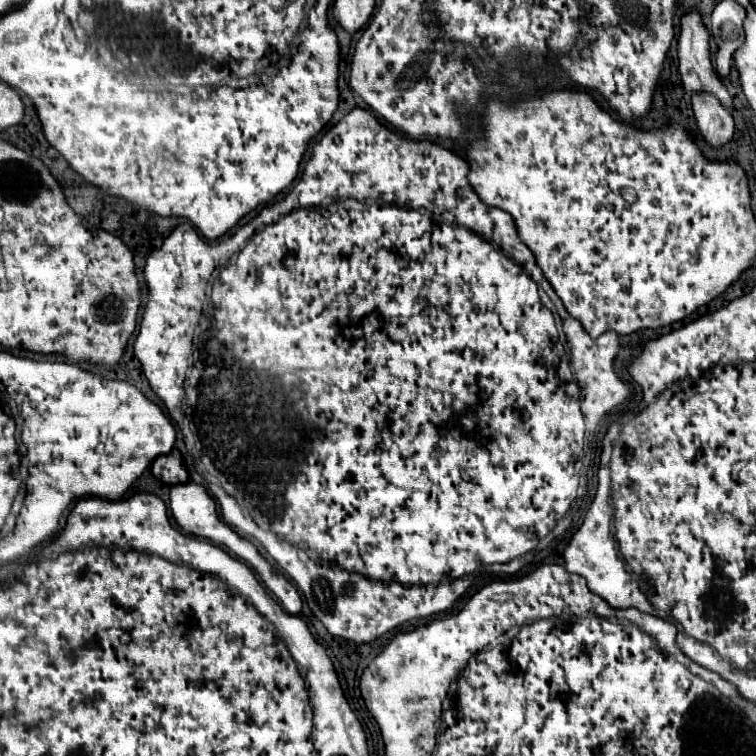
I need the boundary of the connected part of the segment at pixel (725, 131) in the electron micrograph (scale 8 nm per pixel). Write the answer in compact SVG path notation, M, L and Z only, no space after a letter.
M694 95L692 111L696 117L696 125L700 135L710 147L722 147L730 143L734 135L734 121L730 113L718 103L712 95Z

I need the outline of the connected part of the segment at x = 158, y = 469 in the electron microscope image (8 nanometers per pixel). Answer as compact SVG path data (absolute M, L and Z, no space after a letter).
M178 449L170 451L170 455L160 455L158 459L154 459L152 475L166 485L188 483L188 471Z

